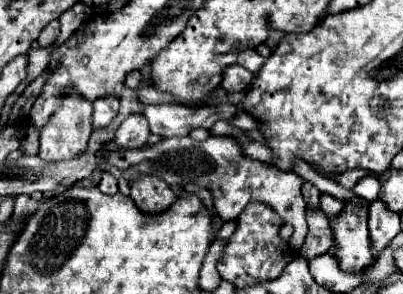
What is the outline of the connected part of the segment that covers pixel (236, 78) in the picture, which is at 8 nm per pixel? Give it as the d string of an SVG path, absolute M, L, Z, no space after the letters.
M232 64L232 66L226 66L226 70L224 70L224 74L222 74L222 88L226 90L226 92L240 92L240 90L244 90L244 88L248 88L250 86L250 82L252 82L252 78L254 78L254 74L252 72L248 72L246 68L242 68L240 64Z

